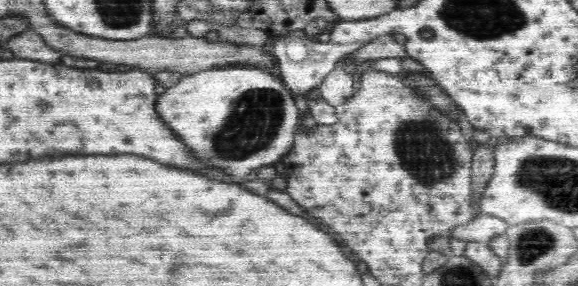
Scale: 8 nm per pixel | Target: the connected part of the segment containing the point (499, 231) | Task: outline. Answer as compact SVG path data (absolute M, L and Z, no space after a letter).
M482 214L478 218L470 219L464 224L458 224L448 230L450 238L458 238L467 243L485 244L494 236L504 235L507 222L503 218L498 218L493 214Z

